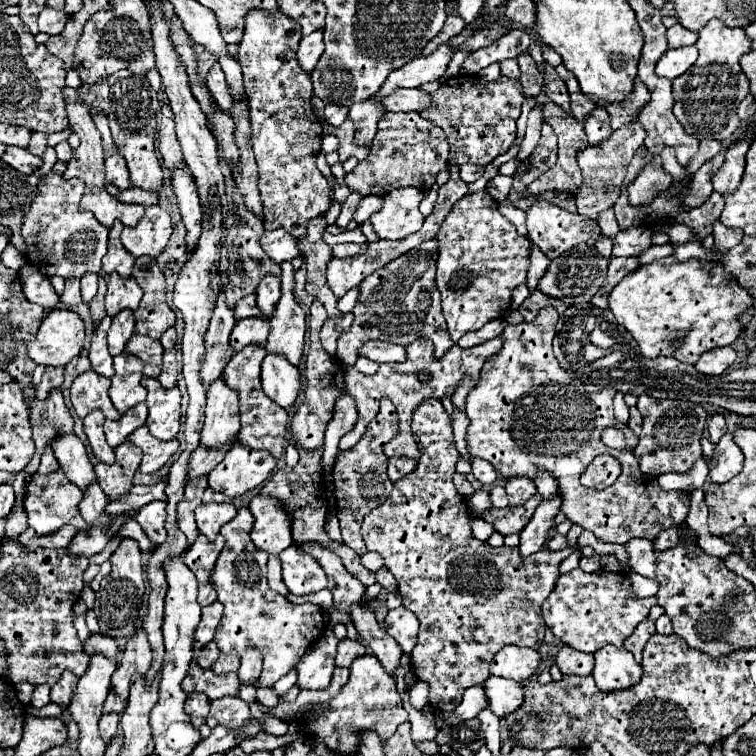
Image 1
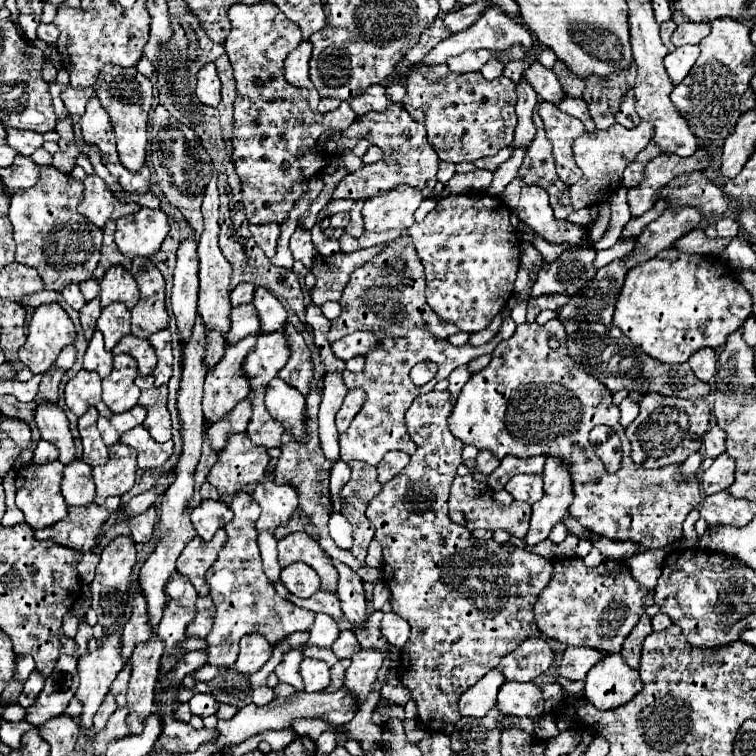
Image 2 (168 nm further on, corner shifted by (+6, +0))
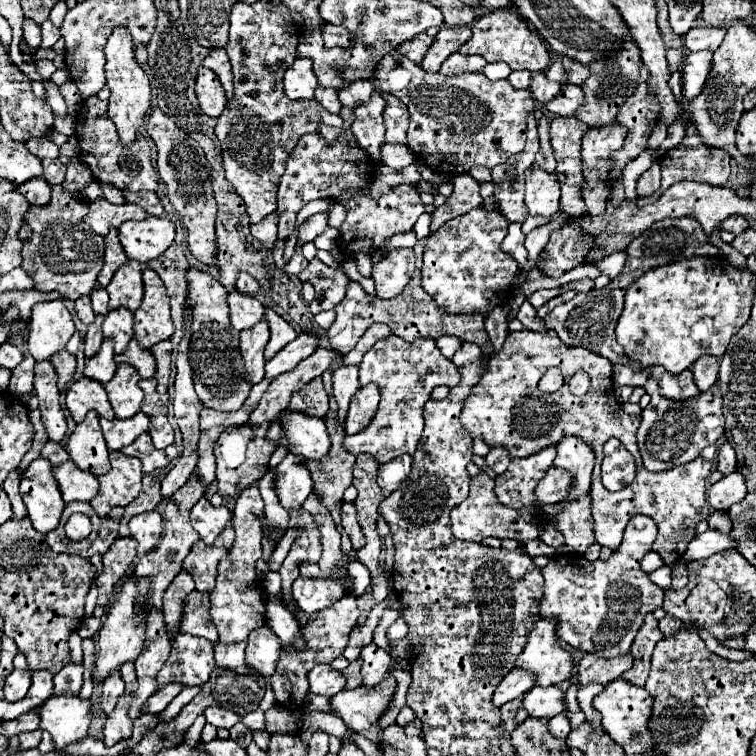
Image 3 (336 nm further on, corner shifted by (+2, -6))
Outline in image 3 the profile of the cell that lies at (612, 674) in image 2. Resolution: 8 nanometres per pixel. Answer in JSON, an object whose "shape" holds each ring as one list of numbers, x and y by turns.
{"shape":[[615,679,613,683,607,683,605,691,599,693,593,701,595,709,601,713,603,717,603,729,605,733,619,743,627,755,633,753,657,753,655,747,655,739,647,727,649,719,651,719,651,707,653,707,653,699,651,693,645,691,643,687,635,687,631,683,625,683,623,679]]}

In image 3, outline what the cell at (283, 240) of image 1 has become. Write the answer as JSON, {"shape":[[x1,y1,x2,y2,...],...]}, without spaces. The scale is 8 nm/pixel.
{"shape":[[277,213,267,215,267,219,251,225,251,235,259,239,267,249,273,249,273,243,277,241]]}

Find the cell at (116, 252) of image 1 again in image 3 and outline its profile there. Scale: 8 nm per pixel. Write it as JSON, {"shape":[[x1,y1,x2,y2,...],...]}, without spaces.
{"shape":[[111,227,109,235,105,237,105,265,103,265,103,269,99,271,97,285,99,285,99,287,107,287,109,281,111,281,111,277,113,277,113,273,115,273,121,265,125,265,127,261,129,261,129,259,127,259,125,251,123,251,123,247,121,247,121,243,119,243,117,229]]}

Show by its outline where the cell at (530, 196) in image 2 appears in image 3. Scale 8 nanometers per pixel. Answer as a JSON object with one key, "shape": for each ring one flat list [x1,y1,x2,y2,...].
{"shape":[[541,167,525,171,525,205,531,215,551,217,559,209,559,181]]}

